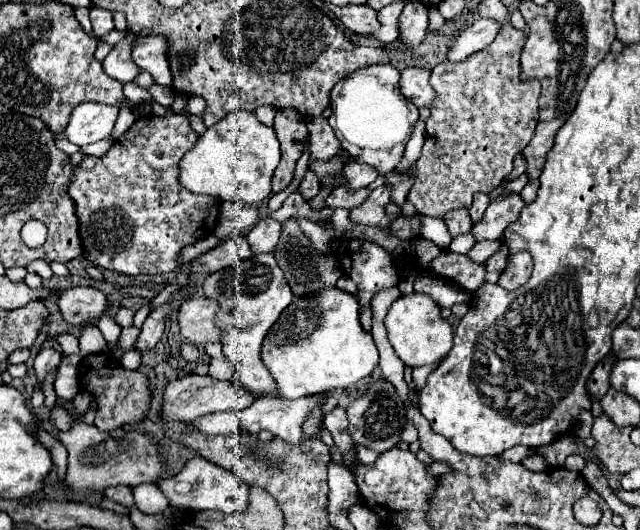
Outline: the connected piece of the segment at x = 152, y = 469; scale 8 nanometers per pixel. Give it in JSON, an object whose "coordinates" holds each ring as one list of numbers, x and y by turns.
{"coordinates":[[74,421,68,431,58,435,60,443,68,449,68,467,66,477,60,485,66,485,74,495,74,501,84,501,88,491,104,493,106,487,114,485,130,485,136,487,140,483,152,483,160,471,166,469,162,463,162,453,158,453,156,443,138,431,98,431,94,425,86,425,82,421]]}

